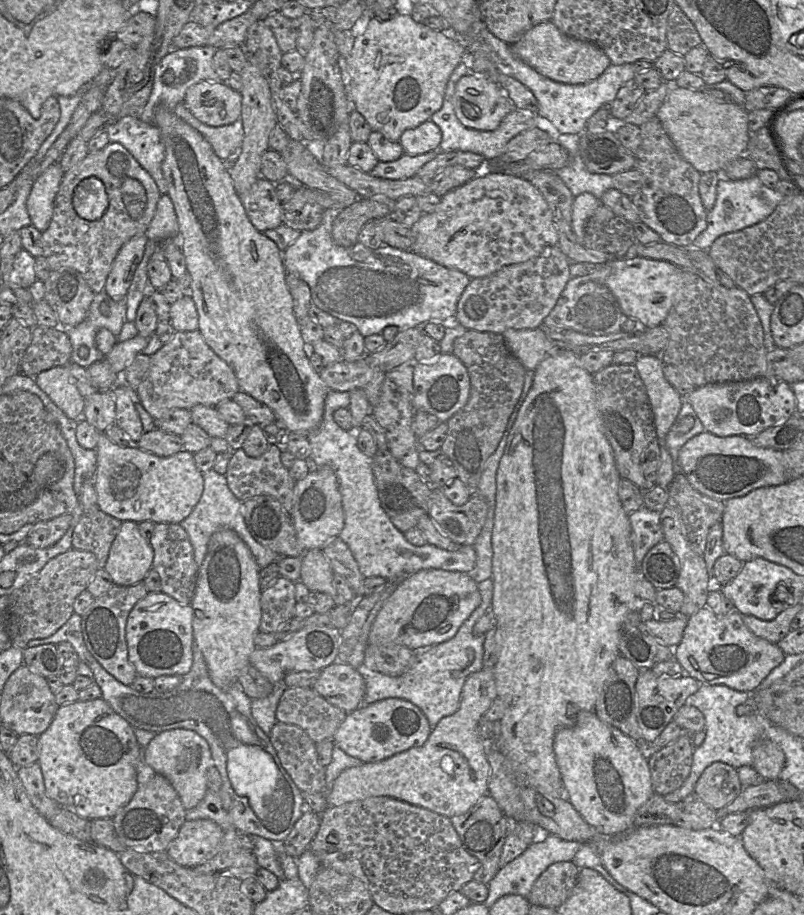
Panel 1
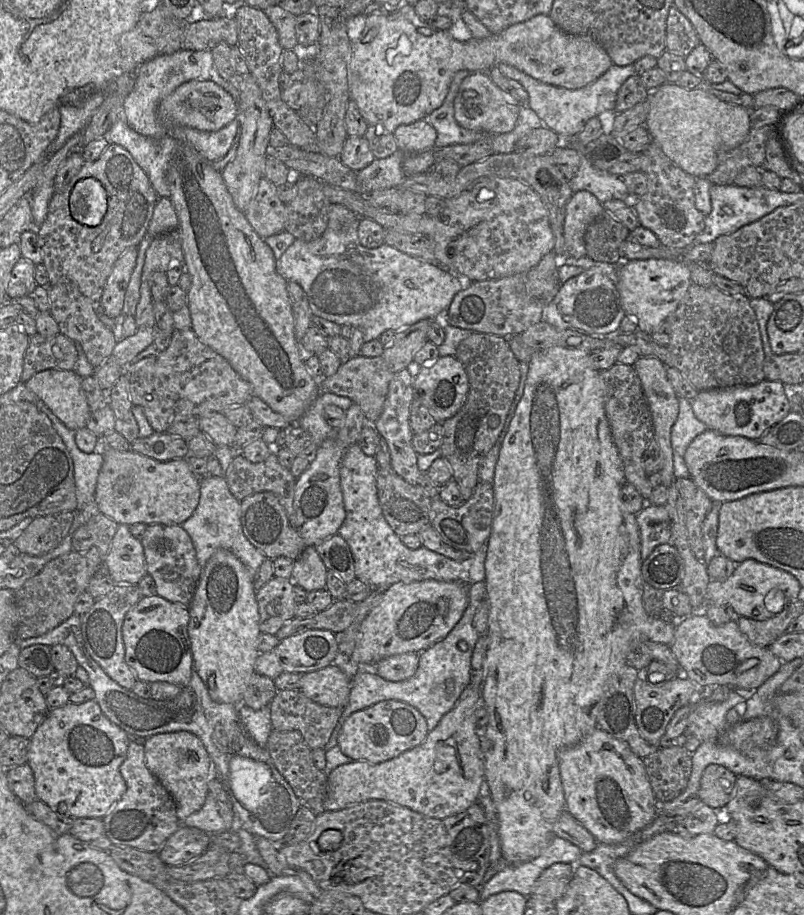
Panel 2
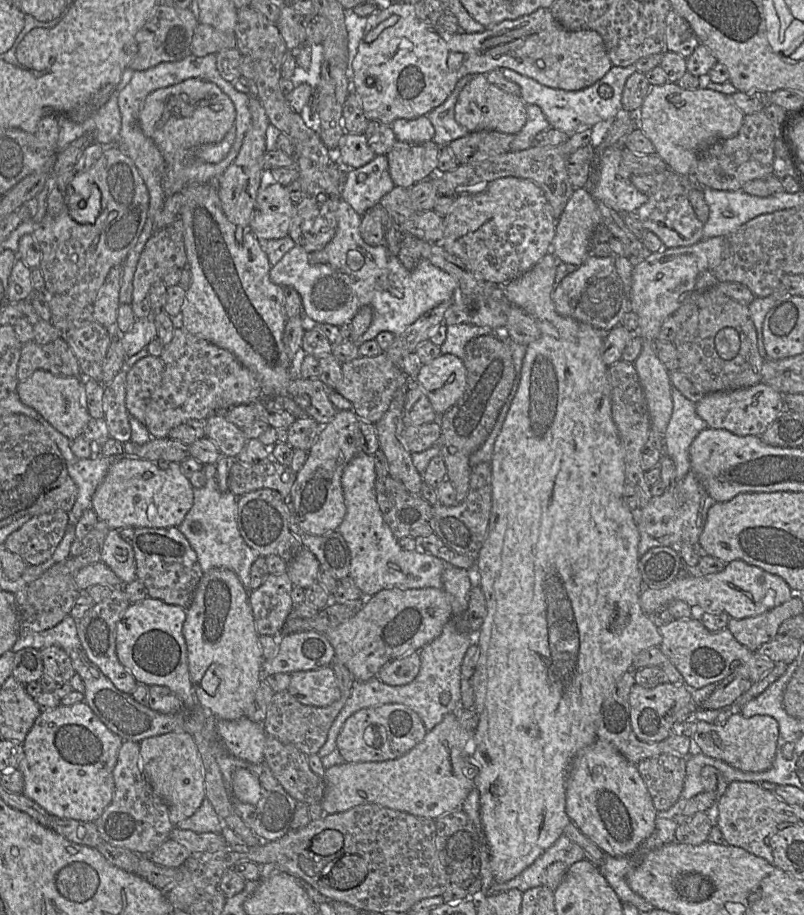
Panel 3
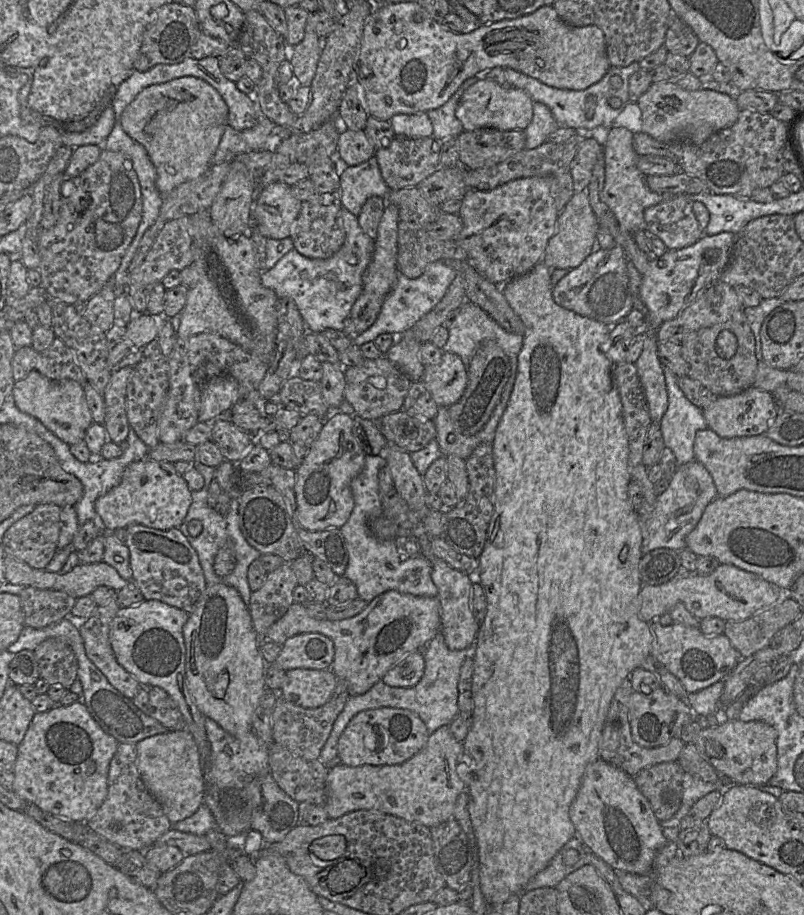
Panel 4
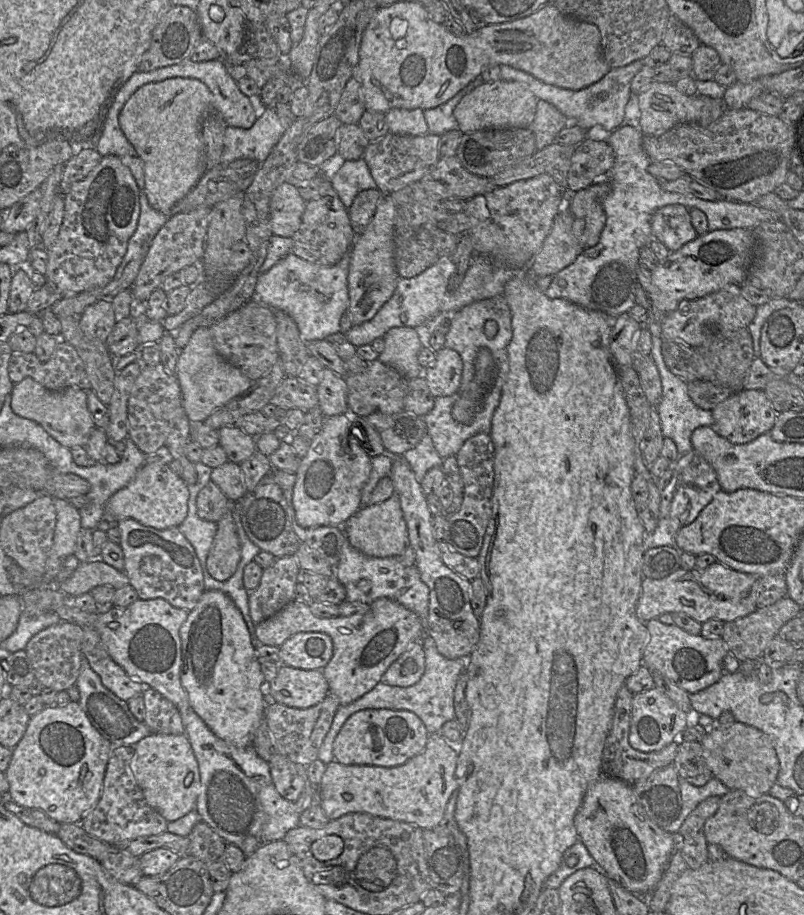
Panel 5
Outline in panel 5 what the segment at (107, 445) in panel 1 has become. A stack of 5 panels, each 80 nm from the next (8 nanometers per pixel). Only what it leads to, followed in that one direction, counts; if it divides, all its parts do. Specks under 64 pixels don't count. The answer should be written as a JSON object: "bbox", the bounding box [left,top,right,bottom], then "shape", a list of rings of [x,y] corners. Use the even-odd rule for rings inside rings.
{"bbox":[103,455,188,530],"shape":[[[164,455],[158,461],[145,463],[126,487],[110,497],[103,518],[108,522],[134,519],[143,526],[165,530],[178,527],[185,520],[188,500],[188,485],[173,473],[168,466],[168,458]]]}

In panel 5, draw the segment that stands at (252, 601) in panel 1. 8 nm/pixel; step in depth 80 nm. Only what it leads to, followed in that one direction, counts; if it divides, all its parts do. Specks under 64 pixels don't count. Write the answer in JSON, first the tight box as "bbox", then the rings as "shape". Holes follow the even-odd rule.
{"bbox":[180,590,265,748],"shape":[[[205,590],[180,628],[182,671],[181,685],[189,697],[190,708],[219,738],[238,748],[253,745],[255,732],[263,717],[265,695],[260,660],[241,611],[233,600],[218,590]]]}

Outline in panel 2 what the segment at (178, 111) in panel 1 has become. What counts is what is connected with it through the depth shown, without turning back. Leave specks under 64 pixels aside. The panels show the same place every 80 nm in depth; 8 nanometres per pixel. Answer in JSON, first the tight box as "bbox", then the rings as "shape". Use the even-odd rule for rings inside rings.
{"bbox":[168,119,239,162],"shape":[[[237,119],[214,132],[173,126],[168,135],[171,135],[181,144],[192,147],[204,159],[215,162],[224,158],[228,153],[239,131],[239,126]]]}

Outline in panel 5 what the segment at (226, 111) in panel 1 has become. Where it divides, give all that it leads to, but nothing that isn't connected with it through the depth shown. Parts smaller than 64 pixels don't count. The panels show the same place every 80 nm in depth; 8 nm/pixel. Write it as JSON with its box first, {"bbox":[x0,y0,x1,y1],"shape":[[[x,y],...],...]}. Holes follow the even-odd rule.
{"bbox":[119,77,212,217],"shape":[[[175,77],[141,86],[127,100],[119,114],[122,132],[143,161],[144,193],[149,204],[168,217],[173,206],[186,196],[205,172],[201,124],[204,116],[212,110],[212,94],[203,82],[194,78]]]}

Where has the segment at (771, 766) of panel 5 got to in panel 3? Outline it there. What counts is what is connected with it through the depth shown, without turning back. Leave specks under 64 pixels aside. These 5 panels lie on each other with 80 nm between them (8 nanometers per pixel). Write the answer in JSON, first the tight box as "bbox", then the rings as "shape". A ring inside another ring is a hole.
{"bbox":[692,713,779,772],"shape":[[[733,713],[724,724],[696,721],[692,741],[695,749],[709,757],[722,760],[743,771],[761,772],[769,769],[774,762],[778,737],[779,725],[773,717],[744,717],[740,713]]]}

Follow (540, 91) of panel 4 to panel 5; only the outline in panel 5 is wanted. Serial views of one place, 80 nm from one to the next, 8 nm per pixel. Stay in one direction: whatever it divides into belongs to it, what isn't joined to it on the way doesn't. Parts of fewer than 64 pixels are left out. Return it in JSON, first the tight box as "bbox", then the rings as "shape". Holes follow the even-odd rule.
{"bbox":[500,59,643,132],"shape":[[[639,59],[626,66],[611,68],[599,81],[580,90],[560,88],[544,83],[531,74],[509,65],[501,65],[500,72],[502,80],[523,83],[536,98],[552,104],[572,123],[579,125],[584,130],[601,125],[607,131],[612,132],[622,125],[625,106],[631,95],[631,81],[642,66],[643,61]]]}

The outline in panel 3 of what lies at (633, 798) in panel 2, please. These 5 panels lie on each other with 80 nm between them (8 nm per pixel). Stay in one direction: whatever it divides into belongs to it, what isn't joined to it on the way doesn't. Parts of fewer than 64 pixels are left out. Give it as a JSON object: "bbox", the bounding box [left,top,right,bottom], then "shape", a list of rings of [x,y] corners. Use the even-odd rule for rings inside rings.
{"bbox":[566,739,658,857],"shape":[[[596,739],[572,764],[566,782],[566,813],[570,822],[573,822],[605,855],[624,857],[636,853],[641,844],[653,833],[658,811],[637,765],[625,759],[609,743]]]}

